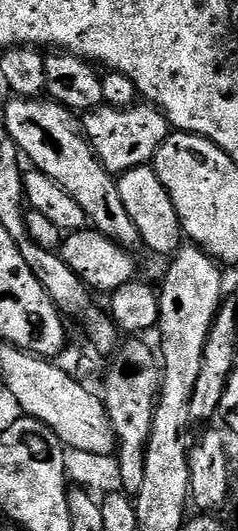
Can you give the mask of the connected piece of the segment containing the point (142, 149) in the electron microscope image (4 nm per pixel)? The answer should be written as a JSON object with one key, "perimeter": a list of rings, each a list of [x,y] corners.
{"perimeter":[[[103,104],[96,107],[95,110],[87,110],[85,114],[81,115],[80,121],[82,130],[85,132],[87,140],[90,141],[91,148],[96,152],[100,164],[108,173],[115,176],[126,174],[132,168],[140,168],[153,163],[154,154],[165,144],[172,133],[170,121],[166,119],[165,114],[157,106],[149,104],[135,104],[123,110]]]}

